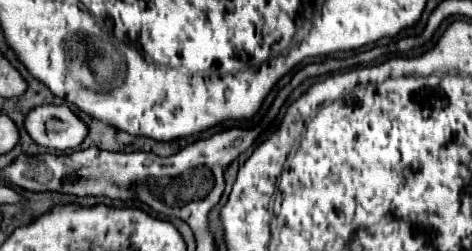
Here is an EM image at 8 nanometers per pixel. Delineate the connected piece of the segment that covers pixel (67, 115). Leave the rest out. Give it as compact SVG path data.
M66 104L34 108L26 116L26 130L36 144L54 150L74 150L88 136L88 124Z

